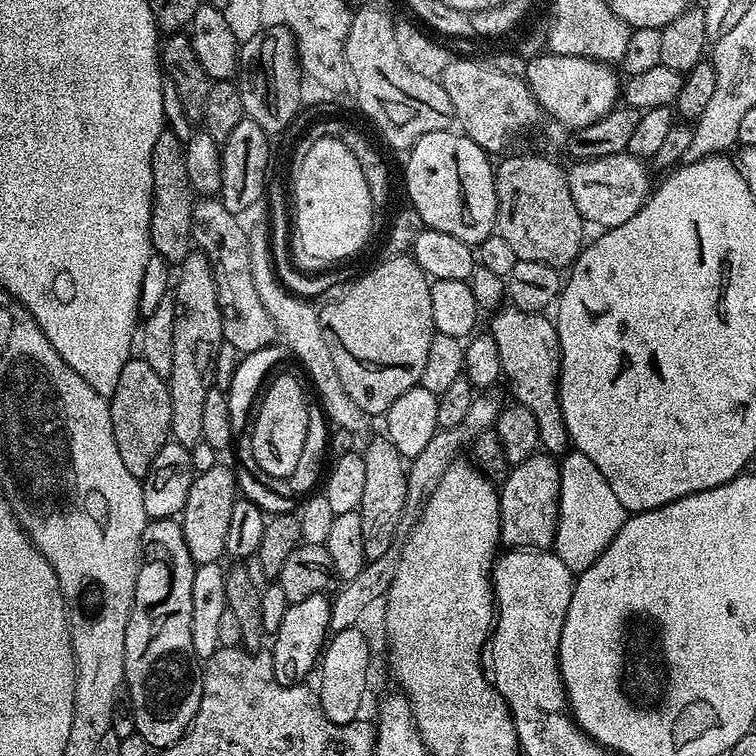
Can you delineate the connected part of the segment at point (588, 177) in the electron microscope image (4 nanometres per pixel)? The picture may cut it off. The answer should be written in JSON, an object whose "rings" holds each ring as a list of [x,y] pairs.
{"rings":[[[627,151],[582,160],[573,165],[573,168],[567,169],[567,174],[574,206],[578,206],[580,217],[589,225],[597,224],[597,229],[617,228],[622,226],[622,222],[630,222],[650,195],[648,172],[644,169],[647,167],[636,157],[629,156]]]}

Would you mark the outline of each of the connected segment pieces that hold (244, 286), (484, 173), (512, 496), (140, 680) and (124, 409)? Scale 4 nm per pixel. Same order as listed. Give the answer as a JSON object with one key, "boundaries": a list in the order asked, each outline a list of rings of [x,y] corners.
{"boundaries":[[[[204,198],[197,203],[192,215],[192,238],[195,247],[210,262],[216,279],[224,343],[247,354],[271,345],[278,335],[270,314],[266,314],[266,306],[258,299],[254,277],[250,275],[249,229],[243,228],[240,222],[241,217],[226,210],[220,198]]],[[[456,130],[446,132],[435,132],[434,134],[422,134],[422,138],[418,138],[418,142],[414,142],[414,146],[407,153],[408,161],[404,164],[404,184],[408,187],[408,196],[411,207],[415,208],[421,215],[425,228],[433,228],[434,230],[442,230],[442,234],[454,234],[454,238],[462,238],[462,242],[478,246],[485,238],[493,235],[496,226],[496,178],[494,175],[494,164],[489,153],[483,148],[479,148],[470,137],[461,134]]],[[[538,450],[526,462],[515,465],[499,485],[500,544],[508,550],[548,550],[553,547],[559,524],[560,478],[557,457]]],[[[176,518],[149,520],[142,534],[140,551],[142,555],[134,586],[132,613],[126,626],[124,684],[132,699],[132,720],[136,723],[134,732],[145,740],[149,749],[159,750],[170,747],[189,731],[202,702],[204,670],[194,650],[194,638],[190,638],[190,593],[197,564],[190,558],[186,538]]],[[[140,356],[130,358],[118,376],[118,385],[109,399],[108,409],[113,422],[114,442],[119,457],[130,474],[143,478],[154,466],[158,450],[170,442],[170,394],[165,377],[156,374]]]]}

